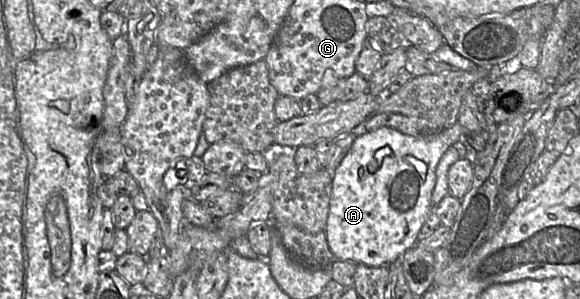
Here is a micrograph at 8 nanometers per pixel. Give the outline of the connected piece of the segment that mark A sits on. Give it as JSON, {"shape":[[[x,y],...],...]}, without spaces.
{"shape":[[[457,122],[449,129],[430,136],[405,135],[387,127],[375,131],[359,130],[349,152],[333,173],[325,234],[335,259],[369,267],[388,266],[414,247],[432,208],[437,165],[443,154],[461,140],[462,127]]]}

